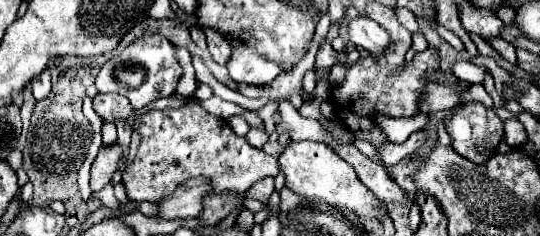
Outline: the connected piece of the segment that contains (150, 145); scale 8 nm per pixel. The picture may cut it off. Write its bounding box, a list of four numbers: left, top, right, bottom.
[93,94,279,202]

